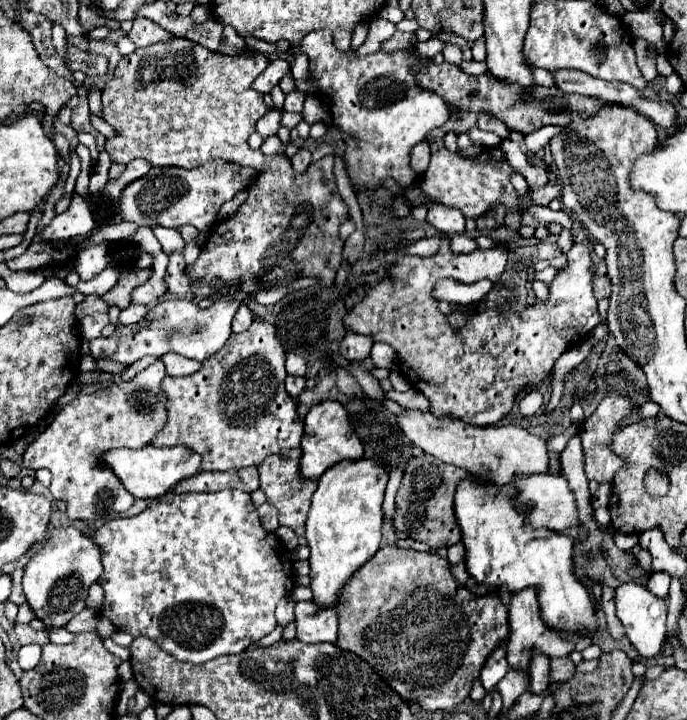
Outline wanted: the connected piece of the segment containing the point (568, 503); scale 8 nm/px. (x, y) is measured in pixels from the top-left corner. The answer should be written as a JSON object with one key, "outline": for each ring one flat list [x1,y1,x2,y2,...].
{"outline":[[531,475,531,479,515,479,513,485,519,489,517,505,527,511,527,523,533,527,545,525,553,531,563,531,567,527,579,525,575,495,569,489,563,475]]}

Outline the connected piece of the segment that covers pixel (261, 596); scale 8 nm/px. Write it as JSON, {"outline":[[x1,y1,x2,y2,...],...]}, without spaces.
{"outline":[[231,489,231,491,217,491,217,493,167,493,163,499,153,499,149,501,149,507,131,517,131,519,113,519,107,521,101,529,95,531,93,541,101,549,101,561,103,561,103,575,99,577,99,583,105,591,105,601,99,607,101,617,109,617,109,621,121,629,127,631,133,637,145,635,153,639,161,649,165,649,169,655,173,655,179,661,189,661,189,663,205,663,221,655,233,655,245,651,251,643,259,641,261,637,269,635,275,625,275,605,279,599,291,593,295,585,295,573,293,573,293,559,291,551,281,545,275,533,267,533,257,517,257,507,251,501,251,495,241,491,241,489]]}

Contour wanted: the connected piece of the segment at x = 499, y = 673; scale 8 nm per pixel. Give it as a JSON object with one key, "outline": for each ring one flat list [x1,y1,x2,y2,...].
{"outline":[[505,643,501,647,497,647,497,651,493,651,493,655,487,659,485,663,485,669,481,671,481,683,485,687,485,691,491,691,495,689,495,685,505,677,509,665,507,665,507,647]]}

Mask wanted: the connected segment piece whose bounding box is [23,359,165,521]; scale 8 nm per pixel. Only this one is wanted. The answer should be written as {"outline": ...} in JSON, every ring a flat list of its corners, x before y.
{"outline":[[157,359,135,379,121,385,95,391,91,395,77,395,53,419,53,423,35,439,25,455,27,469,49,469,53,473,51,495,55,501,67,503,69,519,101,519,111,513,123,513,133,505,133,495,117,483,113,471,97,463,97,455,115,447,145,447,165,423,165,395,161,395,161,379,165,365]]}

